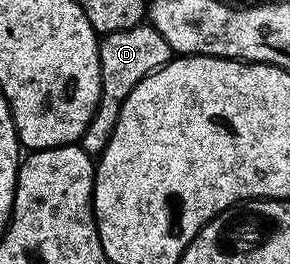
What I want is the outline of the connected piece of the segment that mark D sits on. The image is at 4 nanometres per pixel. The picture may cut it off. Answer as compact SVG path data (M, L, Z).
M151 24L126 28L122 32L110 32L103 35L99 43L100 103L96 105L96 114L78 143L80 149L93 156L99 156L106 148L106 144L110 144L110 136L114 132L126 96L130 96L130 92L138 88L138 84L146 75L161 70L174 57L170 44L162 40L162 32L158 32Z

